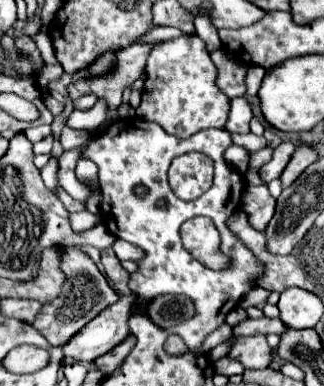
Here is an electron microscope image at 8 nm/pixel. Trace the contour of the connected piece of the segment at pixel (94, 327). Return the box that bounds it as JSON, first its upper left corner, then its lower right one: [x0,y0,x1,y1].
[61,296,137,362]

